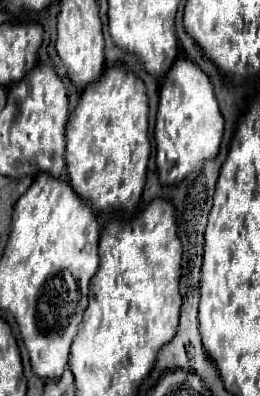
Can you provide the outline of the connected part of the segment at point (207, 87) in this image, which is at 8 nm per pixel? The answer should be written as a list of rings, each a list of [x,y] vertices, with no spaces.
[[[180,55],[172,69],[164,75],[160,87],[160,105],[156,115],[156,167],[162,185],[178,185],[192,169],[220,151],[224,119],[214,97],[208,75],[190,59]]]

